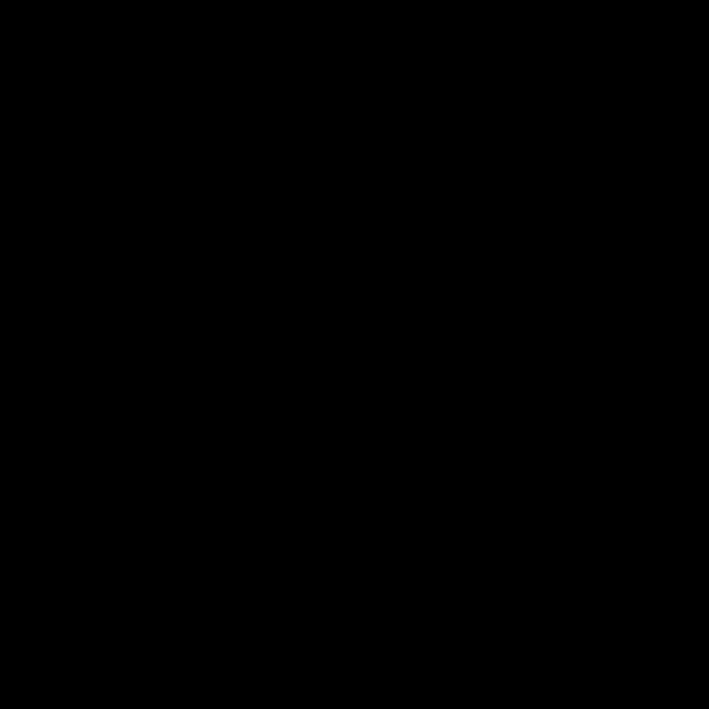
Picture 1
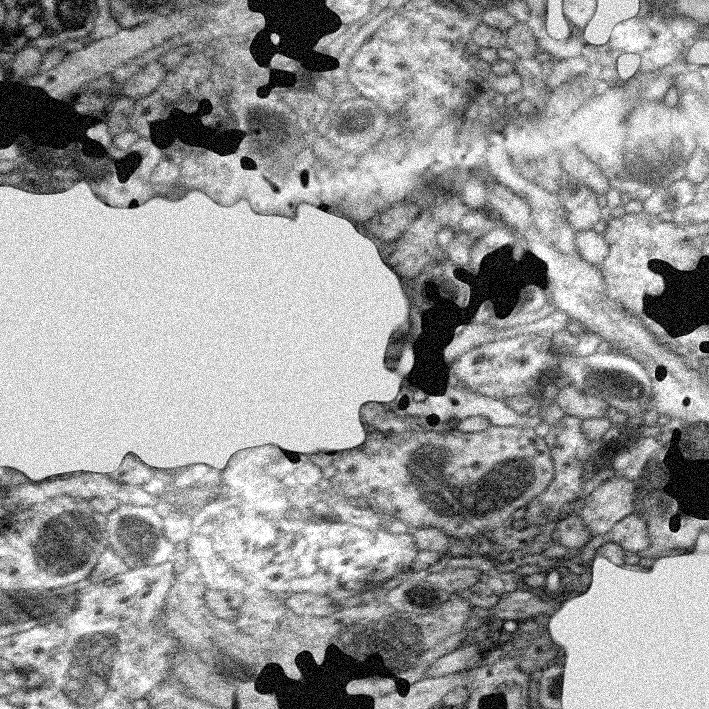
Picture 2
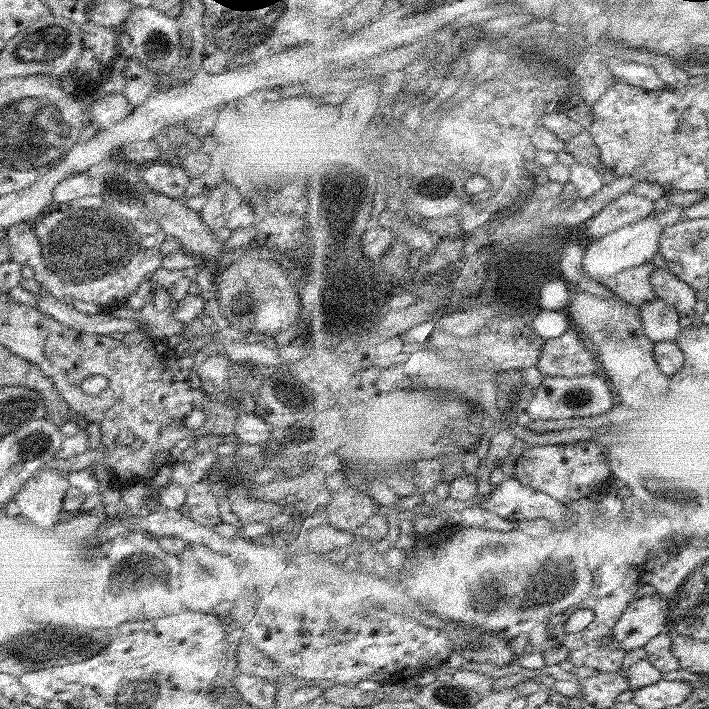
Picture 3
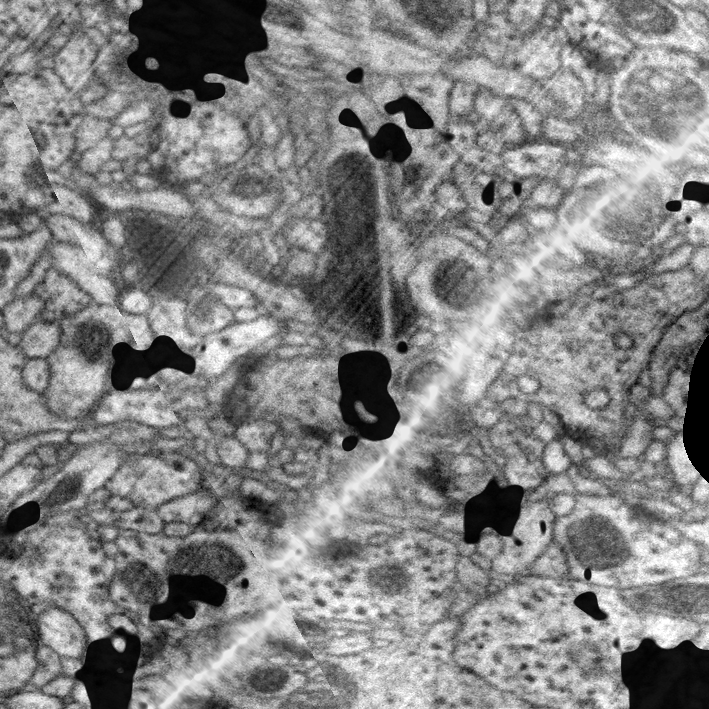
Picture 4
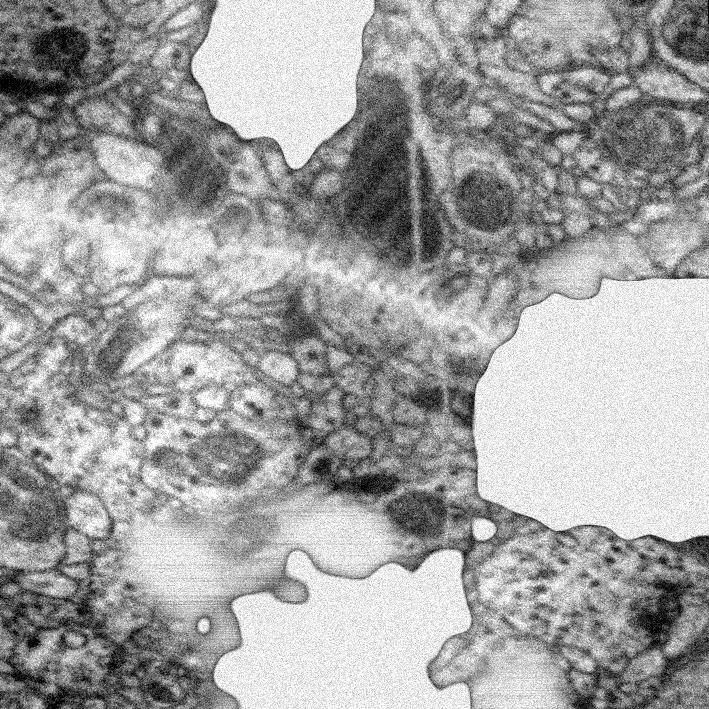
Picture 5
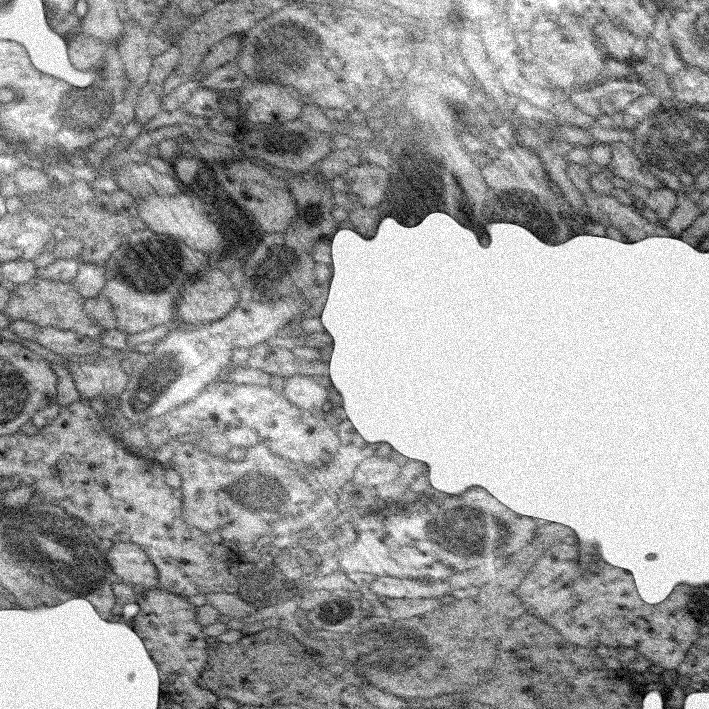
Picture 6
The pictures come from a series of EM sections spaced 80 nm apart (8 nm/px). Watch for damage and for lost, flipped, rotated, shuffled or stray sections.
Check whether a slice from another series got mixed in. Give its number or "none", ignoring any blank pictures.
none

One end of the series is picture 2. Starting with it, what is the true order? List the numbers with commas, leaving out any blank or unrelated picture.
2, 3, 4, 5, 6

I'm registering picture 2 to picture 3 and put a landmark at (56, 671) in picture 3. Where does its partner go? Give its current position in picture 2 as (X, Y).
(12, 633)

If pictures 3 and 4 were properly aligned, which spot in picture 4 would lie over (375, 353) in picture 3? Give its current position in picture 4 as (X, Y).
(330, 344)

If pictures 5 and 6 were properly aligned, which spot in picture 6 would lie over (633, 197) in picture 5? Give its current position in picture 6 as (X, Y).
(671, 201)

